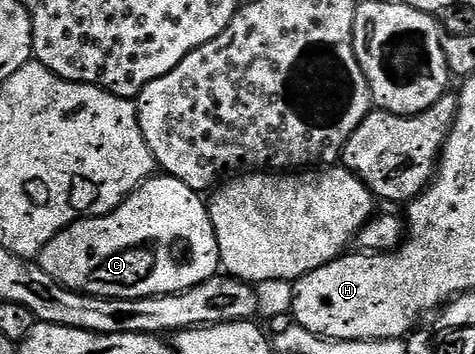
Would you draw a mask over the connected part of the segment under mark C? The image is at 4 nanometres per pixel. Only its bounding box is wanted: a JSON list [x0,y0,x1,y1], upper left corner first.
[38,176,221,298]

